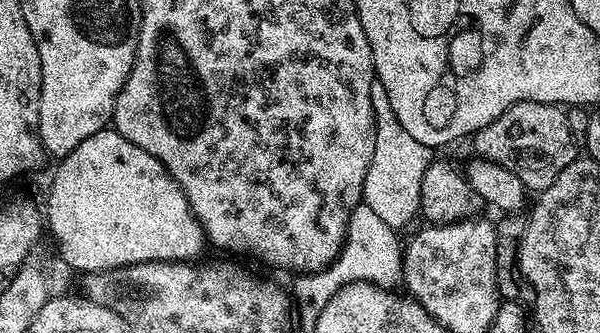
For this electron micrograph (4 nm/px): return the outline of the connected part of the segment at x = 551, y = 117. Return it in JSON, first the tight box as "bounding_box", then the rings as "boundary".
{"bounding_box":[471,101,579,191],"boundary":[[[524,101],[513,105],[499,119],[487,123],[473,134],[471,144],[482,161],[505,167],[511,175],[519,175],[526,190],[540,191],[555,183],[555,175],[563,171],[579,155],[579,148],[572,142],[568,115],[560,105]]]}

